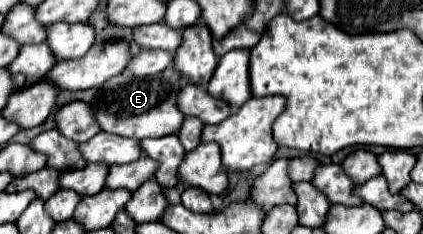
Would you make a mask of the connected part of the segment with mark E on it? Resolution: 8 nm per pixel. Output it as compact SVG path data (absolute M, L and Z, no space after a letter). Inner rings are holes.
M168 68L160 74L152 76L130 76L130 72L122 72L106 82L90 102L94 118L100 126L100 130L144 140L144 138L162 138L166 134L176 134L184 116L176 108L176 94L182 88L180 74L174 68Z

